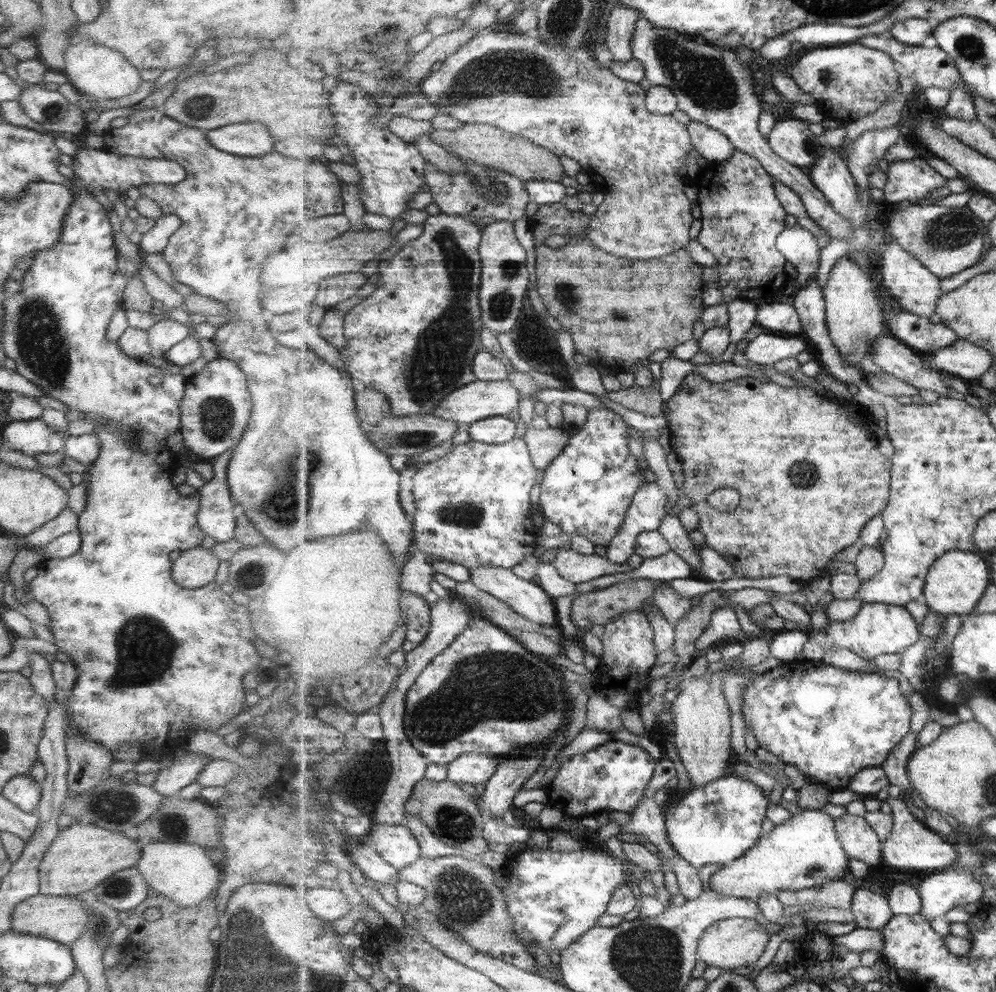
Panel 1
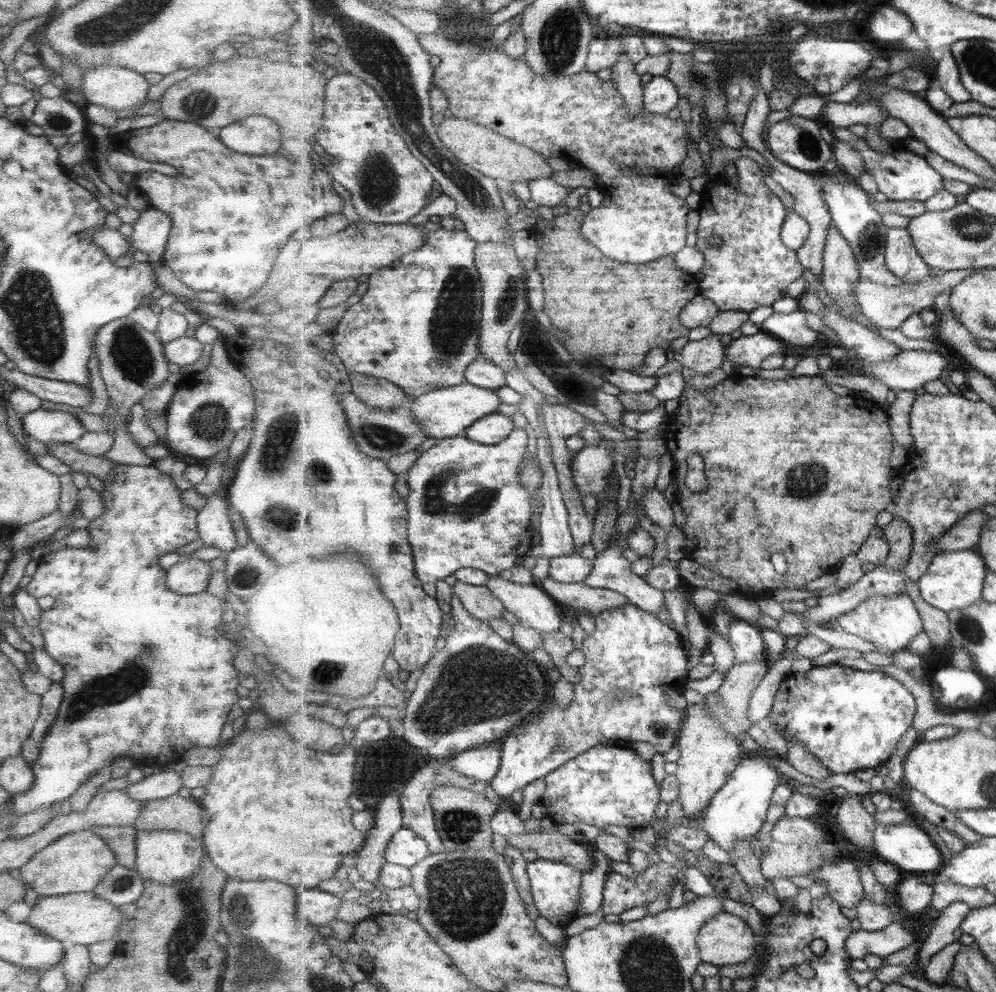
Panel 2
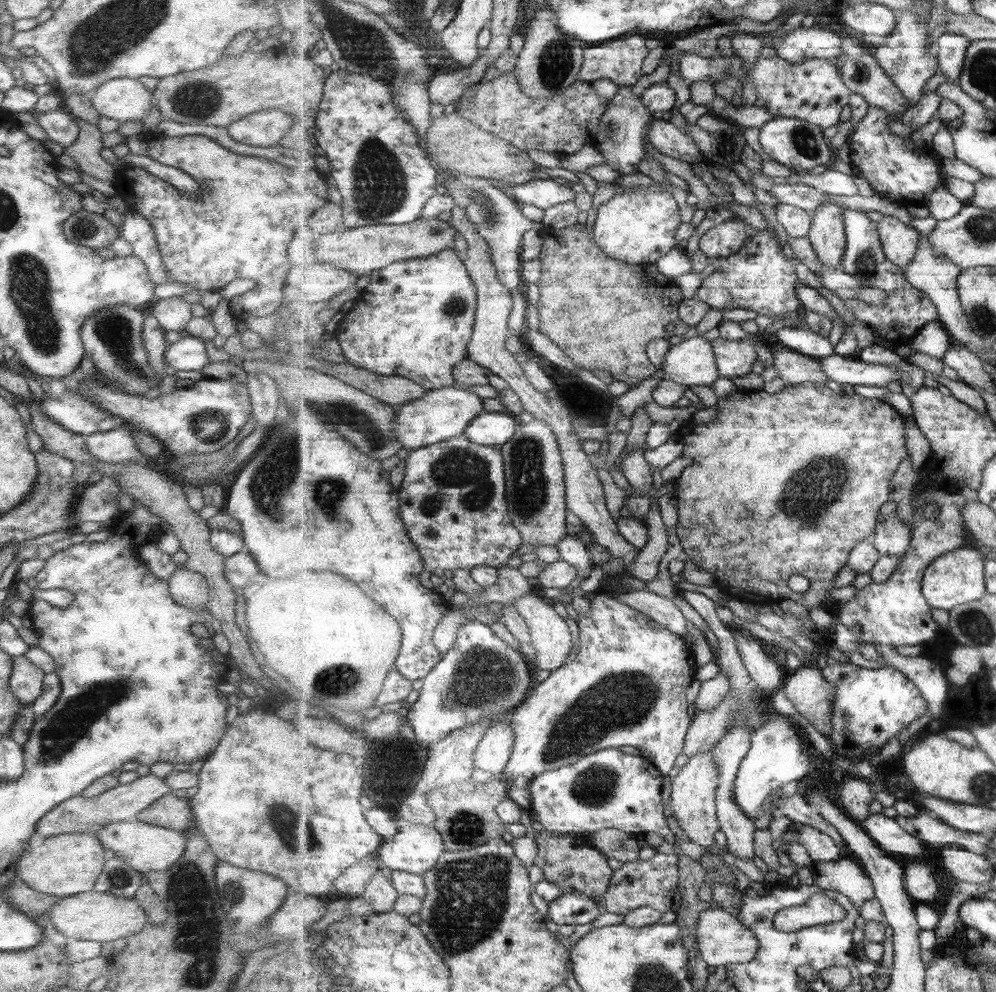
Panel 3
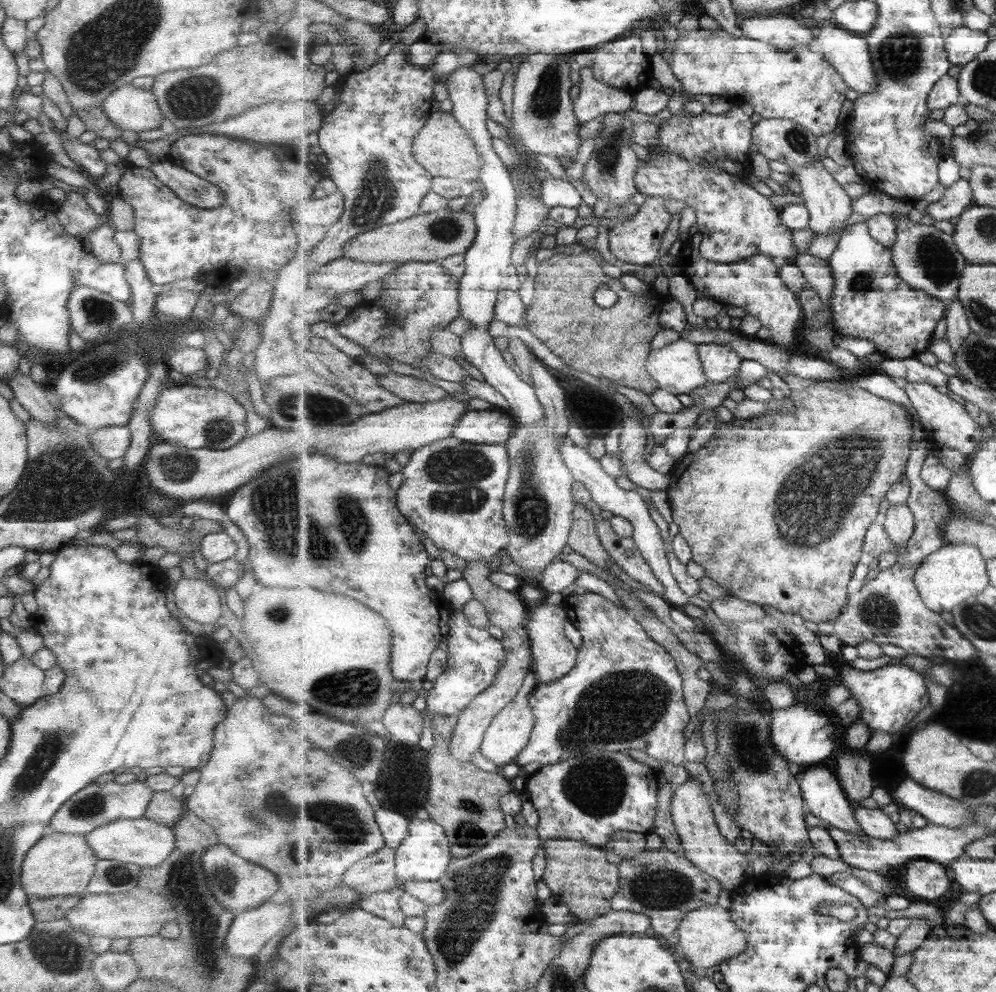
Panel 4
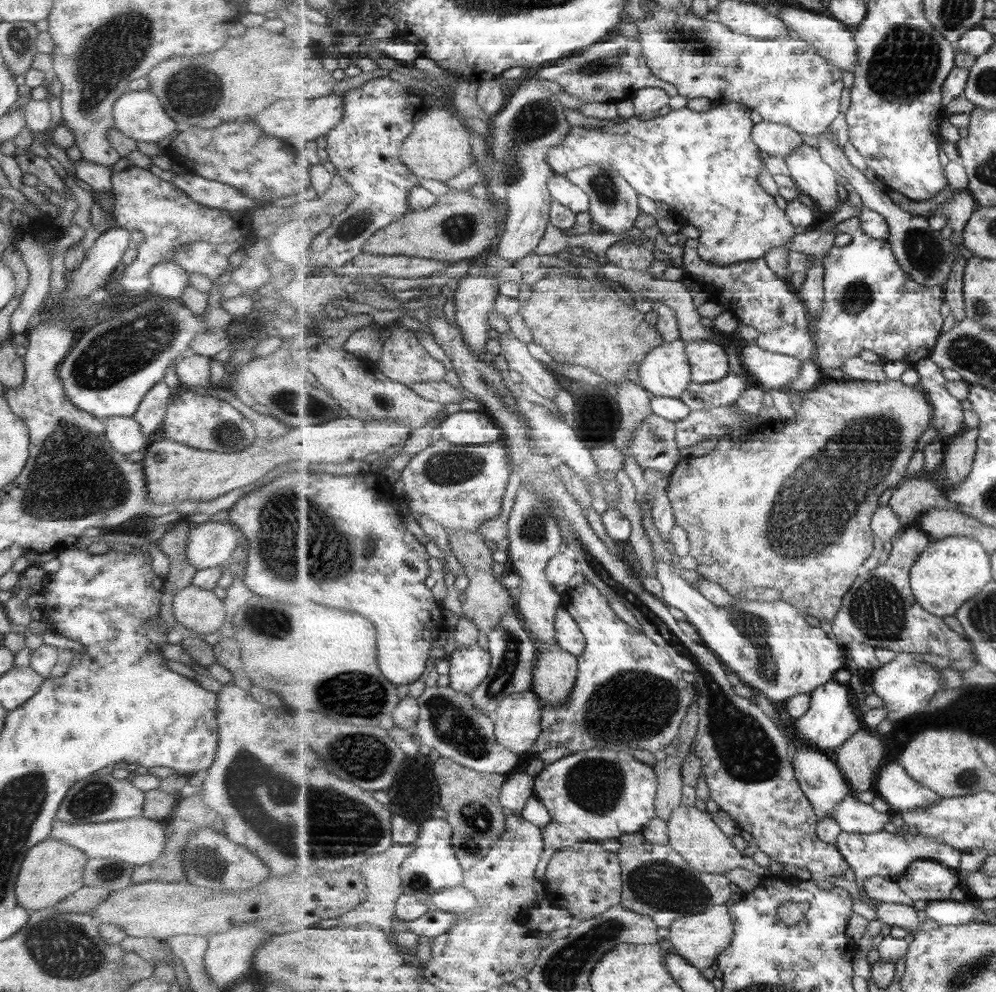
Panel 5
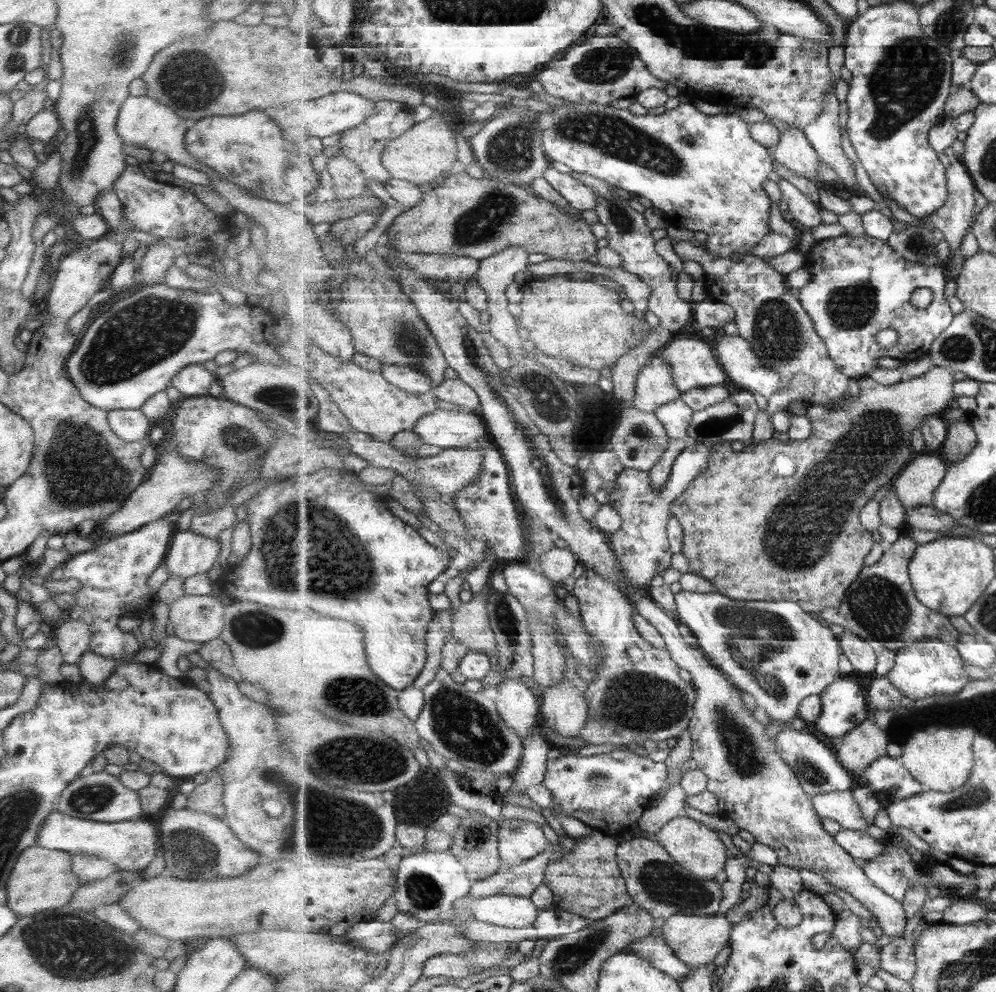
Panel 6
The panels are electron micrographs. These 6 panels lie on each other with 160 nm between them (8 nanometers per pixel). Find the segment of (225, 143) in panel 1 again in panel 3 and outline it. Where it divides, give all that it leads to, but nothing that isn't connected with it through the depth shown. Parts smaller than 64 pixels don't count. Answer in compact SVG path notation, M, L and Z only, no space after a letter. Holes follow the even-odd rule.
M279 109L263 110L239 118L237 122L226 126L226 129L228 136L235 142L269 148L284 144L291 130L291 120Z

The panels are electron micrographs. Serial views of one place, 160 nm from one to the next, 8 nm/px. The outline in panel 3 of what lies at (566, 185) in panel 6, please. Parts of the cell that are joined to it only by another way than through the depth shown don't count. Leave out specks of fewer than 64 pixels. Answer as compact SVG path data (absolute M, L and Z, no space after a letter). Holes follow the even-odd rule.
M554 178L534 179L527 183L516 185L510 190L510 195L515 198L519 204L531 204L546 211L558 204L565 204L575 200L577 192L573 192L568 186L555 182Z

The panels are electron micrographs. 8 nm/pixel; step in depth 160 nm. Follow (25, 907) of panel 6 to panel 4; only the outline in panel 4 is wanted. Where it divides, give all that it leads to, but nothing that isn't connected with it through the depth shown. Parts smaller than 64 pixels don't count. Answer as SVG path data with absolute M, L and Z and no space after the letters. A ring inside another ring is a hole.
M47 830L25 853L20 864L20 887L27 896L63 897L70 900L76 894L84 893L97 861L98 858L90 846L87 846L84 835L61 834Z

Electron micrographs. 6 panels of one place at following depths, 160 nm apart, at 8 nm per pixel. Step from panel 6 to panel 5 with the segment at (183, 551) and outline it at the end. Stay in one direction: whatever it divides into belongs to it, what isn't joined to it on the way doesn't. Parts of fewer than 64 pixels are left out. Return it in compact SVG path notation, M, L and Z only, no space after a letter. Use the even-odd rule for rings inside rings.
M209 521L190 528L185 556L196 570L211 568L227 562L239 543L236 530L230 524Z

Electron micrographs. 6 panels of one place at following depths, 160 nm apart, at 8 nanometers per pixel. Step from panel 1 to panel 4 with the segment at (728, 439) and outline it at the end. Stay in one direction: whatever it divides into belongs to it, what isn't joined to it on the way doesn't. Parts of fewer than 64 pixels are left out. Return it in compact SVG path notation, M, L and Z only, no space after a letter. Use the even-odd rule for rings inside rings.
M846 379L851 386L847 389L831 389L820 385L805 387L802 390L790 391L790 398L795 405L793 412L769 411L761 416L750 419L736 419L729 423L721 423L715 430L712 439L695 451L691 456L671 463L673 473L669 474L671 480L667 490L668 500L672 509L674 531L687 540L692 548L692 560L702 566L705 575L716 581L718 585L727 590L728 595L736 596L741 600L758 605L771 605L786 616L799 614L804 620L816 624L828 622L833 624L839 618L850 600L849 582L853 578L853 571L857 562L864 561L866 554L862 550L866 541L867 531L875 524L879 514L881 502L888 496L893 484L903 479L906 474L907 464L913 452L911 450L911 434L913 434L913 420L917 416L871 394L855 384L855 379Z

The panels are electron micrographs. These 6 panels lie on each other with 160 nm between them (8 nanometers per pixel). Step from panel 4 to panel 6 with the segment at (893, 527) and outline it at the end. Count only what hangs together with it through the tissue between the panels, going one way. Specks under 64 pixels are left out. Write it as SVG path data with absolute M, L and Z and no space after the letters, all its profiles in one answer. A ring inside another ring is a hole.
M929 451L914 456L893 482L897 497L905 509L931 505L935 492L945 479L948 462Z

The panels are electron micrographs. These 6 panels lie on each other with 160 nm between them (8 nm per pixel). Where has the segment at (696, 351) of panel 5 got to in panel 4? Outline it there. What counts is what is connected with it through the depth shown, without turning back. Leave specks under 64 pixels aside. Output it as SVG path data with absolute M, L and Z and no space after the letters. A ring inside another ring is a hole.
M700 344L700 355L710 382L724 383L738 376L744 358L731 346Z

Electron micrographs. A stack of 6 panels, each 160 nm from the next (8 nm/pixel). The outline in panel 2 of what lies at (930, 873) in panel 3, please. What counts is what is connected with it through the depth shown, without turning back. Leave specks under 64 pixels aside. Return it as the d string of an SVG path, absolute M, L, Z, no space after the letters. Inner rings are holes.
M915 876L901 879L896 891L900 903L913 917L923 915L932 906L934 885L922 882Z

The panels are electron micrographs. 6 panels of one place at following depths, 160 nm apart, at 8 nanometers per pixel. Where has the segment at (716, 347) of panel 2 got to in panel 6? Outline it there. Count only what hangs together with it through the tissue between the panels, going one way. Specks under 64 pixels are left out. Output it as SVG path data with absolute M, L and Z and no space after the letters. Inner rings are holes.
M659 349L638 374L636 397L631 407L645 412L656 412L663 404L673 402L682 395L670 364L662 353L664 349Z

